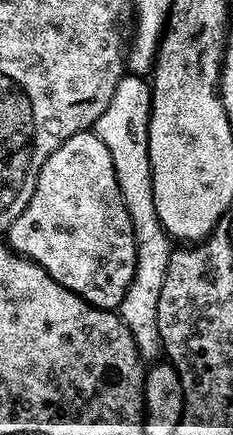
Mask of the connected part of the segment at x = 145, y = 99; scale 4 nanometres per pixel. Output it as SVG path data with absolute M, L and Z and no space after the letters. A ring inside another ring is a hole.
M125 75L120 78L118 87L114 87L114 99L110 99L110 107L106 107L102 115L98 115L94 126L98 139L102 139L102 143L106 145L106 151L110 151L110 159L114 161L116 178L134 227L134 243L136 244L134 279L130 279L130 287L122 299L118 312L120 318L126 323L130 335L134 337L136 349L144 359L156 356L159 358L162 353L160 332L156 322L158 295L162 295L162 282L166 279L170 255L174 248L173 238L169 237L168 232L162 227L158 219L158 211L154 211L150 155L148 154L148 124L151 110L151 84L143 76Z

